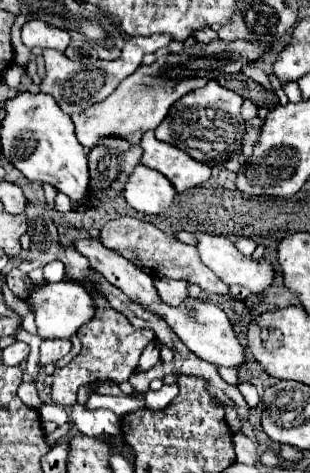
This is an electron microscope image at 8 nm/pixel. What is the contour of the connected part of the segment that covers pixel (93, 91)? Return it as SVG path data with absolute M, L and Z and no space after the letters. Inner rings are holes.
M166 33L162 35L150 35L150 37L132 37L126 41L126 47L122 51L122 57L118 61L96 61L90 65L82 65L76 61L70 61L62 51L54 51L54 49L44 49L44 69L46 75L40 83L42 93L48 93L56 99L58 107L72 115L72 113L82 113L84 109L88 109L90 105L106 99L116 87L118 83L128 77L130 73L134 73L134 69L138 69L138 65L142 63L142 57L146 53L156 53L160 47L166 47L172 41L172 37L166 37Z

